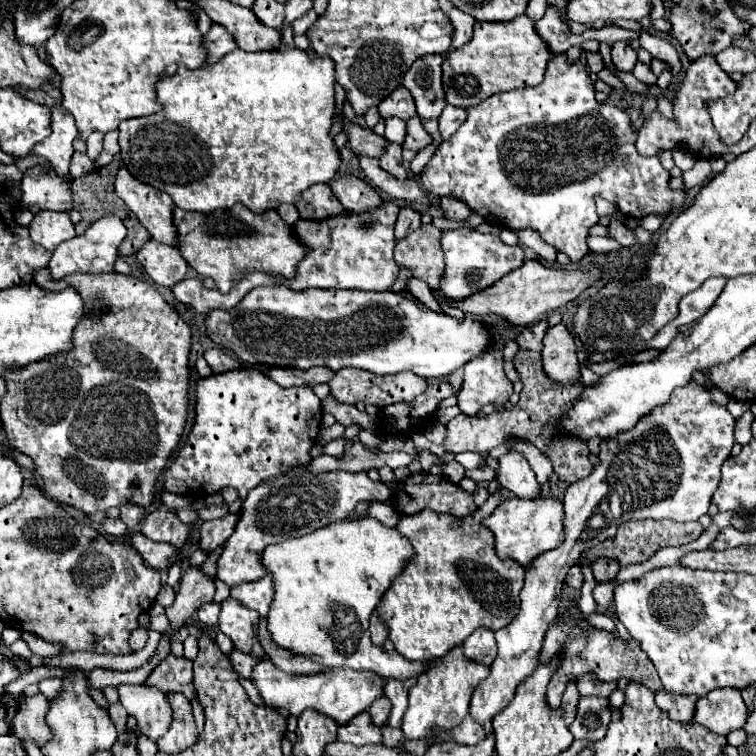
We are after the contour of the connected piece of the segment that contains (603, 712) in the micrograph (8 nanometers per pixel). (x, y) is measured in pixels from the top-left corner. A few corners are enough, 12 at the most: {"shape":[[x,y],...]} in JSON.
{"shape":[[580,698],[570,732],[600,740],[610,724],[606,698]]}

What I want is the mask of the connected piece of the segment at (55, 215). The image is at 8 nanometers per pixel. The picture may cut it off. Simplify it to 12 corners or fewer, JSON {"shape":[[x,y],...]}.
{"shape":[[40,210],[30,224],[30,238],[54,250],[74,238],[66,212]]}

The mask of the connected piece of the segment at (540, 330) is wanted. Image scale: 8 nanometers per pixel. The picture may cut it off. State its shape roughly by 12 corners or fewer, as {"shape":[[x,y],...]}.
{"shape":[[548,322],[526,326],[518,334],[520,348],[542,350]]}

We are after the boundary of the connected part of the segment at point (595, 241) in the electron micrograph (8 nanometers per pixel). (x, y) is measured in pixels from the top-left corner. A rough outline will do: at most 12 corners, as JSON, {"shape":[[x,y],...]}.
{"shape":[[588,238],[594,252],[612,252],[622,246],[608,238]]}

